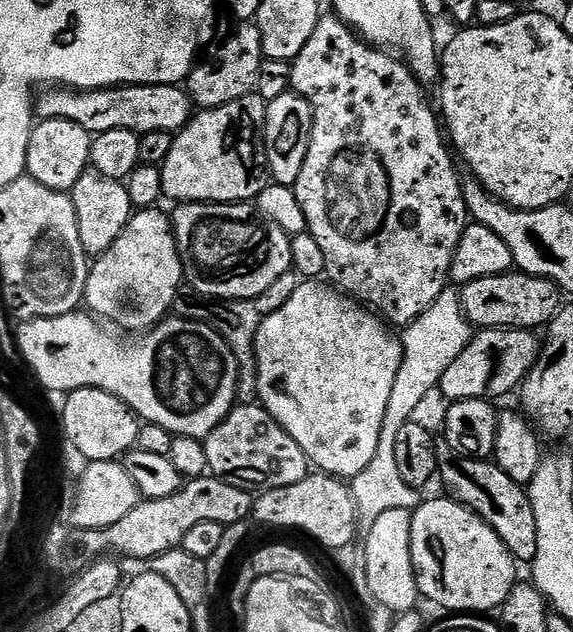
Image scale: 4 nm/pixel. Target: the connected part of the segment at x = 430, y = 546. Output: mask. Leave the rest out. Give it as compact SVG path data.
M450 496L420 501L412 518L411 556L419 593L447 610L502 607L517 581L517 563L493 528Z

